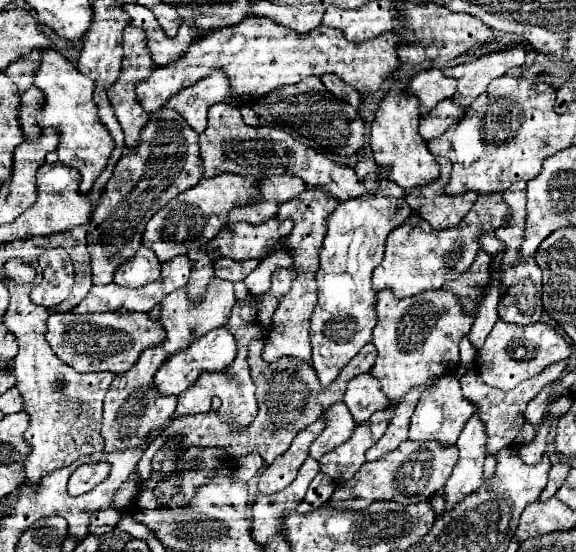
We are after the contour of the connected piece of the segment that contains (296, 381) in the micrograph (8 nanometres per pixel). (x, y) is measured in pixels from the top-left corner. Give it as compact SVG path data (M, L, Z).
M264 339L252 340L248 354L249 368L251 368L253 382L257 386L257 402L259 402L259 412L257 412L253 424L249 424L249 428L233 428L233 424L221 420L221 416L217 412L183 416L181 420L173 422L173 430L175 430L173 434L181 436L181 444L177 444L177 448L185 450L187 446L223 446L233 456L243 456L251 450L257 450L263 456L263 460L267 464L271 464L275 460L275 456L283 454L291 446L291 440L295 438L297 432L301 432L303 428L313 424L325 412L325 408L329 408L329 404L341 402L349 380L361 372L369 372L369 368L373 366L373 362L377 358L377 350L369 342L349 362L349 366L345 366L341 370L341 376L333 384L321 386L321 384L317 384L317 374L309 362L283 358L277 364L265 364L261 360L264 346Z

